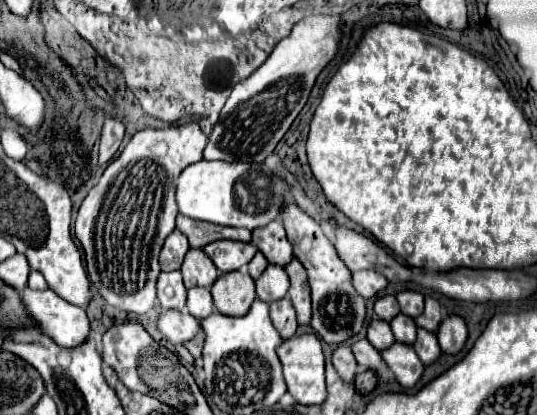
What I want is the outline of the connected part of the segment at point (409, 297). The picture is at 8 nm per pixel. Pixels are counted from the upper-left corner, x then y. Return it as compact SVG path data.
M402 291L396 295L396 299L400 303L402 313L412 319L416 319L424 309L424 295L418 291Z

